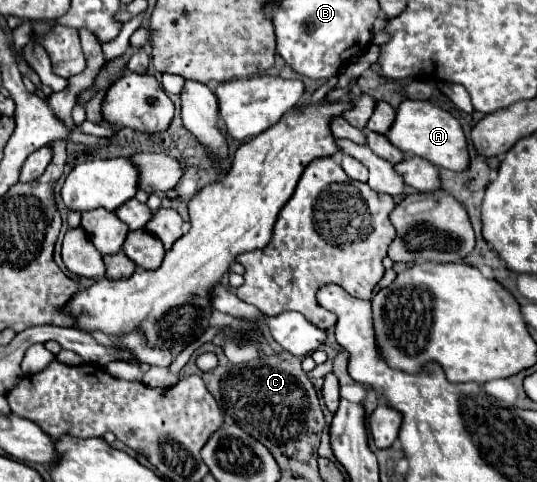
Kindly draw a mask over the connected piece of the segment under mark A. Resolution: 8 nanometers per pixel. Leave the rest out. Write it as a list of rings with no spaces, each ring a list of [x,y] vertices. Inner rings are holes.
[[[412,99],[402,101],[386,137],[404,153],[422,157],[438,167],[446,167],[450,171],[468,169],[470,163],[468,141],[464,137],[460,123],[448,111],[440,109],[438,105],[432,105],[430,101],[412,101]]]

